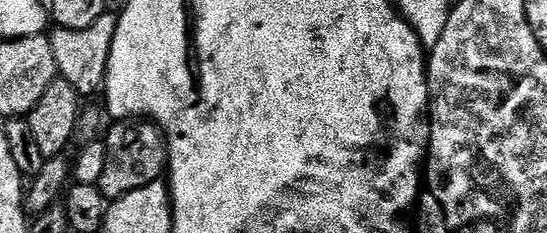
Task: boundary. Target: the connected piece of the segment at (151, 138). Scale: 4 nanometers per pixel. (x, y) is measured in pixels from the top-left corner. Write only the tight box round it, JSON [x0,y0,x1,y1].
[99,120,167,200]

